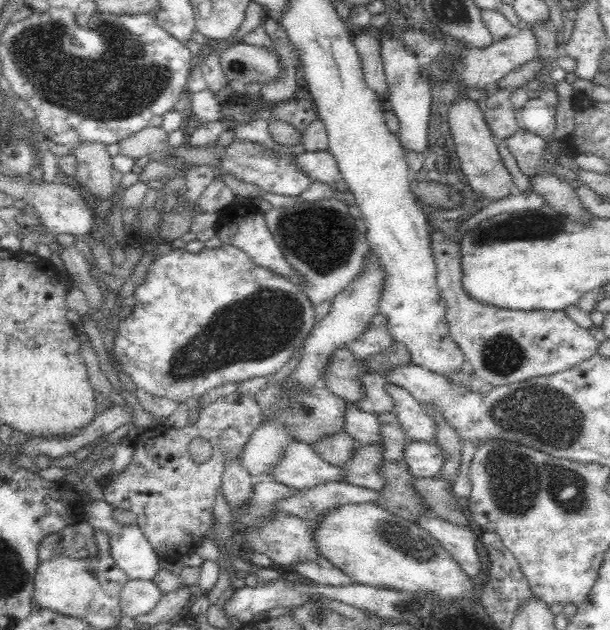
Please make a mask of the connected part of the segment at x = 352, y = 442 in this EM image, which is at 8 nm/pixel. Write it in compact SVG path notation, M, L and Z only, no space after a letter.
M339 432L335 436L327 436L321 442L311 445L321 458L333 466L343 467L352 460L351 454L355 452L356 440L347 432Z

